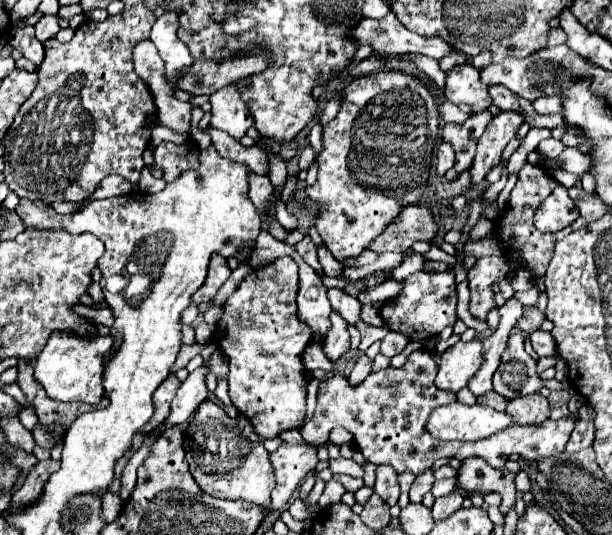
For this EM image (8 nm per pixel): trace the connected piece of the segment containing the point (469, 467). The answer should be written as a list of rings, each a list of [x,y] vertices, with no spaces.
[[[470,457],[470,459],[462,461],[458,475],[456,475],[456,483],[458,483],[458,491],[462,495],[470,495],[470,493],[484,495],[484,493],[496,491],[502,495],[506,513],[510,507],[514,507],[514,501],[516,501],[514,473],[508,471],[506,467],[496,469],[480,457]]]

